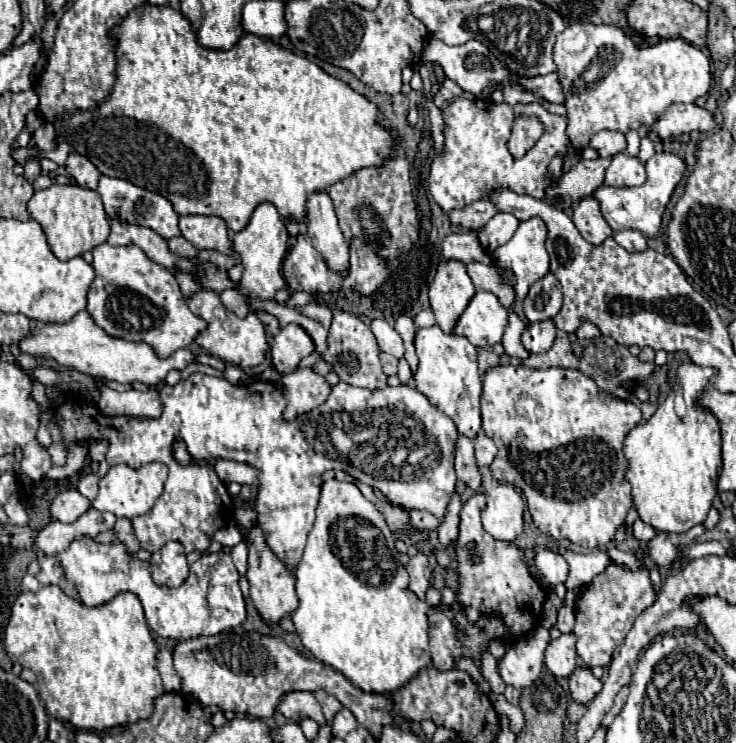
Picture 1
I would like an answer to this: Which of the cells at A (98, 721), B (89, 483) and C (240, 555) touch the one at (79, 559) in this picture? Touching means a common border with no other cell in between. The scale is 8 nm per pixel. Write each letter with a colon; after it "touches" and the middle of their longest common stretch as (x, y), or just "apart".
A: touches (117, 594)
B: apart
C: touches (234, 564)

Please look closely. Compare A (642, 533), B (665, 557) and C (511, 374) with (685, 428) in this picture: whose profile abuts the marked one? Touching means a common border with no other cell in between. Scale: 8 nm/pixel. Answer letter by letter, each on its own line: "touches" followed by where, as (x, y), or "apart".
A: touches (648, 524)
B: touches (664, 533)
C: touches (627, 463)

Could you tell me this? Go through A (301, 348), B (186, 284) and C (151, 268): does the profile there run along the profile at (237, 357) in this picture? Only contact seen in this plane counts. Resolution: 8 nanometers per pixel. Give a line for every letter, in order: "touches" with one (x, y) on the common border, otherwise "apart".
A: touches (268, 348)
B: touches (193, 292)
C: touches (196, 316)

